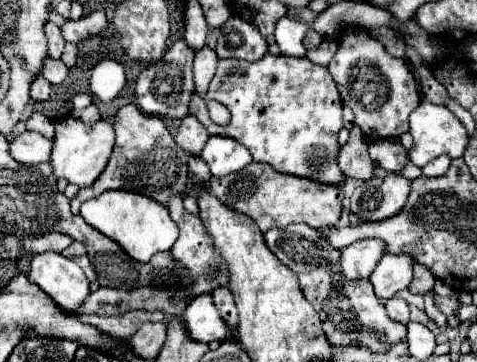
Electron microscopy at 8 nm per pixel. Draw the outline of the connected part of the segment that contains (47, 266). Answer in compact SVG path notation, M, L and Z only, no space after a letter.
M57 252L31 256L27 280L39 286L59 308L67 312L75 310L89 294L89 282L79 264Z

